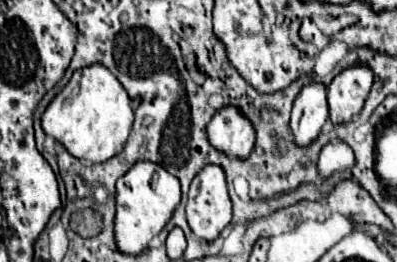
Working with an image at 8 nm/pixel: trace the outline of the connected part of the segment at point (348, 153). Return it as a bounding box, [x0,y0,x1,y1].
[317,140,355,178]

